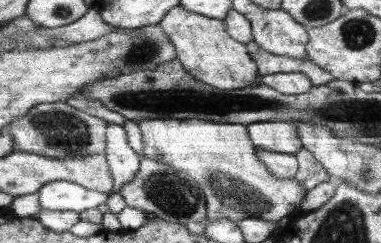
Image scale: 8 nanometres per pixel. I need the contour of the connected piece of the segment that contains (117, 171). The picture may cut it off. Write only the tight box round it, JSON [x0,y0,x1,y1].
[105,124,142,192]

